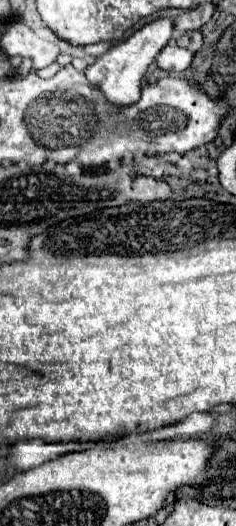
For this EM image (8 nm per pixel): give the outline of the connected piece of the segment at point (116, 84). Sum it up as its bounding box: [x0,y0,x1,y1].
[84,18,174,108]

